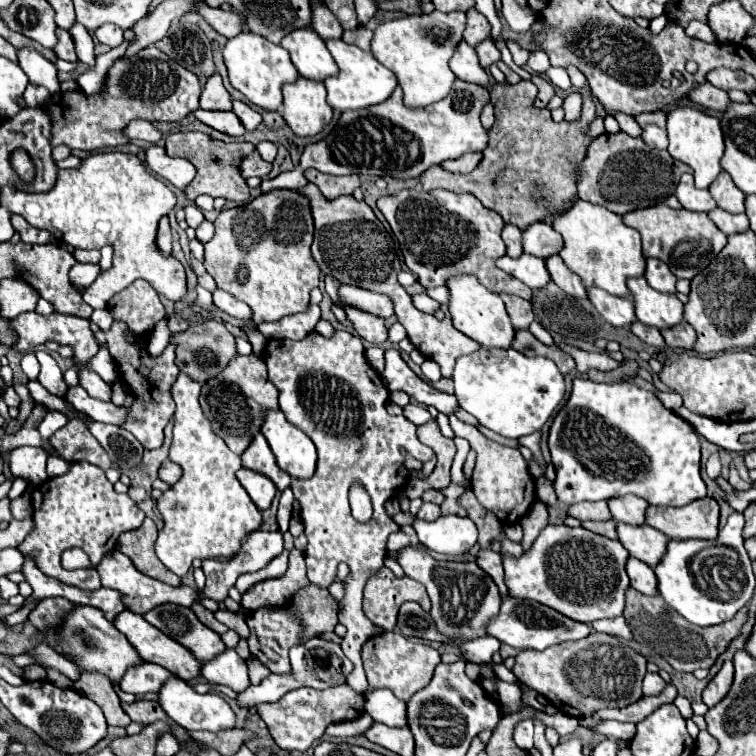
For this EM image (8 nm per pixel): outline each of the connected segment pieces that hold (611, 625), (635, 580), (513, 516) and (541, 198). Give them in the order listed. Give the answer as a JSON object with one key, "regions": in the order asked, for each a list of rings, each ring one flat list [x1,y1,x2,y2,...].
{"regions":[[[616,617,616,619,604,619,604,621,596,621,592,623,592,627,596,631,602,631,602,633,610,633,614,637,620,637,620,639,632,639,632,633,630,633,630,627,626,623,624,617]],[[628,559,626,563,626,571,630,577,630,585,644,593,644,595,658,595,658,587,656,587,656,573,654,569,650,569,646,563,640,563,638,559]],[[450,415,450,427,454,435,468,439,470,447,476,451,476,467,474,467,470,483,478,503,484,509,492,511,502,523,518,523,518,519,526,515,532,503,536,503,536,485,522,453,518,449,504,447,486,439,476,427,462,423,456,415]],[[520,81,518,85,508,87,496,83,490,89,490,97,496,107,496,121,488,131,490,143,478,167,466,175,452,175,440,165,430,167,418,177,420,187,424,191,440,187,454,193,474,193,484,207,496,211,504,223,516,225,522,231,530,223,554,219,578,199,578,167,586,157,588,145,594,141,594,137,588,135,588,127,596,119,596,101,588,85,582,87,580,93,580,119,554,123,548,109,534,107,538,89,532,81]]]}

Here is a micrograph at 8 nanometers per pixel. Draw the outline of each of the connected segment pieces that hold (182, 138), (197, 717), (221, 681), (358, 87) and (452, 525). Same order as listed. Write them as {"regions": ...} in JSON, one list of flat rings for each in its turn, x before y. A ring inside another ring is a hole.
{"regions":[[[182,131,182,133,172,133,172,135,166,137,166,153,170,157,192,159,190,163,194,163,194,167,196,167,196,177,184,189,184,195,190,201,194,201,202,193,212,195,212,197,224,197,224,199,236,201,240,205,244,205,248,201,250,187,248,187,248,183,246,183,246,179,242,177,242,171,240,171,240,163,244,159,244,149,240,147,240,143,228,145,228,143,212,139,210,135,200,133,200,131,186,131,186,133]],[[170,679,160,689,160,705,168,713,168,717,172,717,178,725,182,725,188,731,218,733,218,731,226,731,226,729,236,727,236,713,232,711,232,707,220,695,212,695,212,693,200,695,182,679]],[[228,649,216,659,204,663,202,677,212,685,226,685,234,691,246,691,250,685,248,665,234,649]],[[326,41,326,45,340,67,340,73,336,77,328,77,328,81,324,81,328,89,328,105,332,109,338,109,338,111,366,109,370,105,378,105,386,101,392,95,392,91,398,85,396,75,390,69,386,69,382,63,378,63,372,53,366,53,356,45,348,45,344,41]],[[458,515,438,517,432,523,418,519,414,523,414,529,420,543,444,555,464,555,476,545,478,539,478,529,474,521]]]}

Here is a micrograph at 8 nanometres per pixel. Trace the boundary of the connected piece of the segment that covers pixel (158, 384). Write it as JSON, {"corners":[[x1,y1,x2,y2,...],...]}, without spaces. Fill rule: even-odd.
{"corners":[[114,321,112,329,108,333,96,331,96,339,100,341,100,345,106,345,110,349,110,353,118,365,120,377,126,381,126,385,136,395,132,409,130,409,128,423,124,423,124,429,130,431,142,443,144,449,154,449,164,443,164,427,174,413,174,403,172,403,170,391,172,391,172,385,174,385,180,371,174,365,174,349,170,345,166,347,166,351,158,359,154,359,146,351,146,337,144,335,138,335,136,343,126,343,122,337,124,331,128,331,128,327,120,321]]}

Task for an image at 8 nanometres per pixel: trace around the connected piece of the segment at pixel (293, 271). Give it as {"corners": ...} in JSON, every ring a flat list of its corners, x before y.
{"corners":[[274,189,258,195,244,207,224,209,214,221,216,233,204,245,206,247,206,271,216,279,218,287,232,293,236,299,252,307,252,321,256,325,264,321,278,321,286,315,302,313,310,307,310,289,318,287,320,269,310,253,314,237,314,219,308,197,292,189]]}

